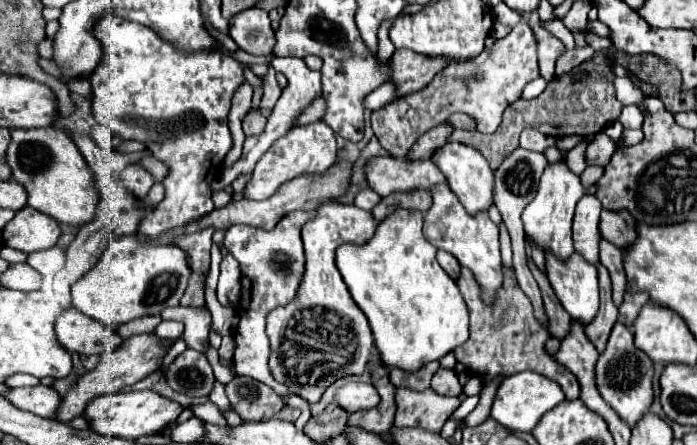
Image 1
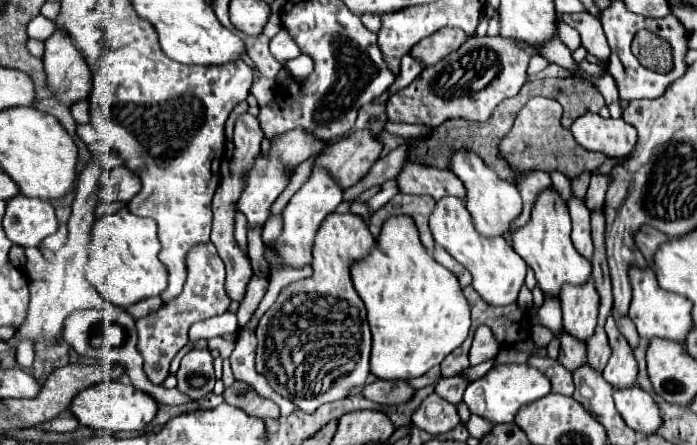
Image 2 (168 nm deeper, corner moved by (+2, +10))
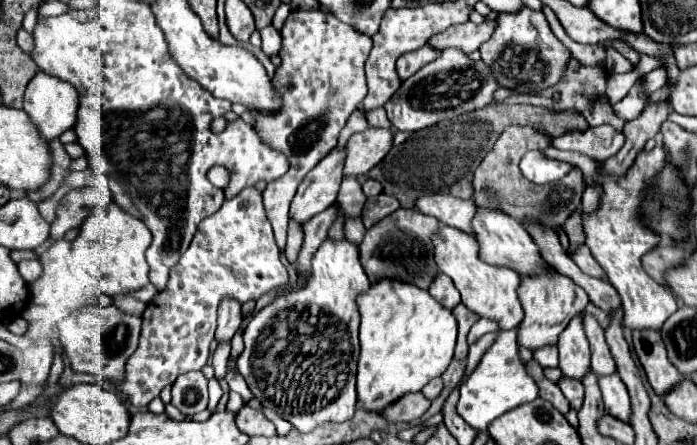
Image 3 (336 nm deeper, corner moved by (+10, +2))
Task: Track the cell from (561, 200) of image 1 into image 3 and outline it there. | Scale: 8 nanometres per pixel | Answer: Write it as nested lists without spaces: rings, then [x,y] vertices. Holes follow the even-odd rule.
[[[556,272],[556,276],[520,276],[518,296],[524,308],[524,320],[518,332],[518,342],[530,350],[536,350],[546,344],[556,344],[558,334],[566,328],[570,318],[580,314],[590,302],[588,294],[560,272]]]

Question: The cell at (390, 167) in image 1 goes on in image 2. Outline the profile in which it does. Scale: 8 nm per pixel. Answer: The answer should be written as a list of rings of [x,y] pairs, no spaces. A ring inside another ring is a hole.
[[[404,164],[396,182],[400,192],[404,194],[432,196],[434,200],[440,200],[444,196],[456,196],[462,202],[466,200],[466,190],[462,180],[450,170],[420,168],[420,164]]]

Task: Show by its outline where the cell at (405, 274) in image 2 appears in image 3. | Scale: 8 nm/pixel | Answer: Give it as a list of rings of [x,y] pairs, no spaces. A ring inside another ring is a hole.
[[[378,280],[370,286],[368,292],[362,292],[358,298],[358,310],[362,316],[359,327],[360,355],[358,358],[358,400],[366,410],[380,412],[400,396],[408,392],[422,390],[432,378],[438,378],[454,356],[456,346],[456,318],[452,310],[444,308],[434,300],[428,290],[416,288],[414,284],[404,284],[402,280]]]

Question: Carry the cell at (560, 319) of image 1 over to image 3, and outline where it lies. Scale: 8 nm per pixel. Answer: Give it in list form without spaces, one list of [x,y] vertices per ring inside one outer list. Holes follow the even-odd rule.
[[[562,376],[562,378],[558,380],[558,386],[560,386],[560,390],[564,392],[564,396],[568,398],[570,406],[576,408],[576,410],[580,410],[582,400],[584,400],[582,382],[578,382],[578,380],[568,380],[568,376]]]

